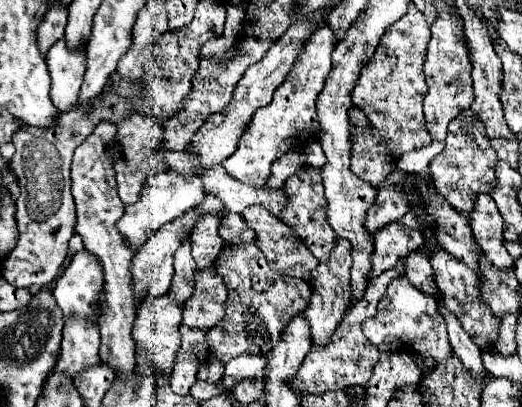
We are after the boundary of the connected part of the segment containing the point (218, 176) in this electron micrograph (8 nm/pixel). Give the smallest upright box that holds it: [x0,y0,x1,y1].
[202,166,284,216]

